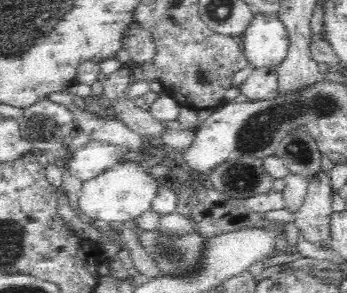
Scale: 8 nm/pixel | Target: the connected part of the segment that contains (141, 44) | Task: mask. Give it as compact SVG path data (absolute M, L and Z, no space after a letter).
M135 22L125 32L123 48L129 52L131 61L141 65L153 63L157 55L157 46L151 34Z

